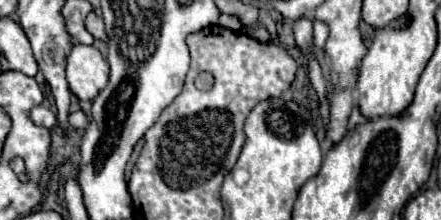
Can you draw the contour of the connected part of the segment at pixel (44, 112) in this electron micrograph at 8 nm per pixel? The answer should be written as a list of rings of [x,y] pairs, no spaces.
[[[35,106],[35,108],[31,108],[31,110],[29,110],[29,118],[31,118],[33,124],[45,126],[45,128],[55,126],[55,122],[57,122],[55,114],[53,114],[49,108],[45,108],[45,106]]]

